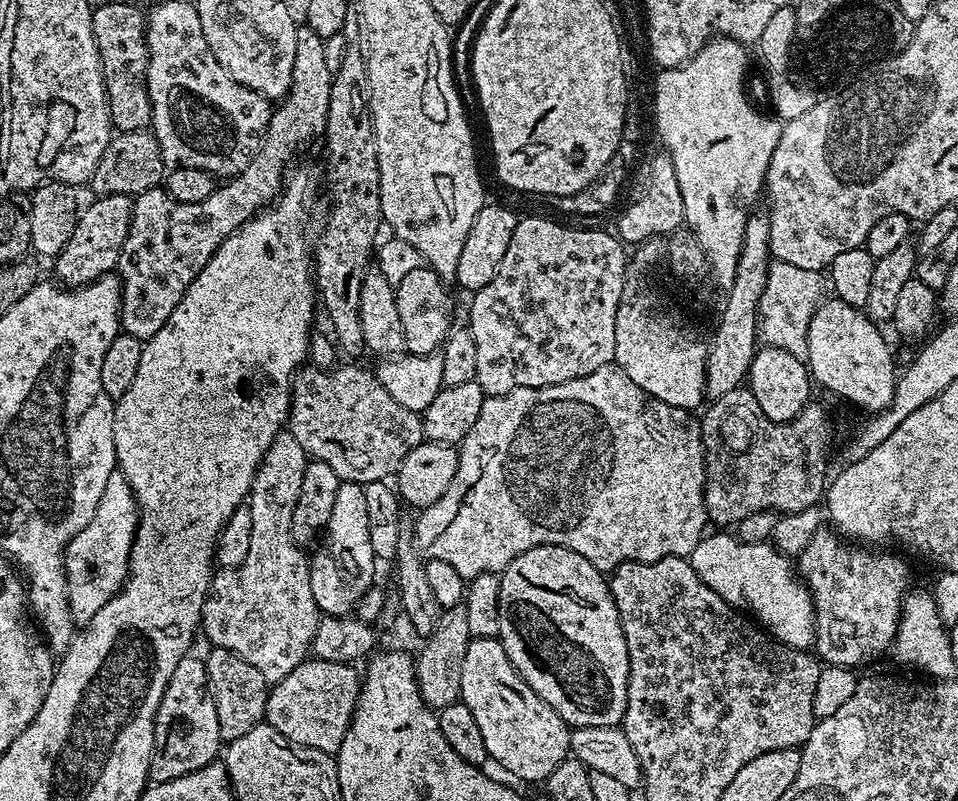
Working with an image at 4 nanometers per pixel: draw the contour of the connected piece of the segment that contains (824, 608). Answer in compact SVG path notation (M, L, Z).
M821 526L818 534L810 538L806 550L798 557L798 575L812 593L812 603L816 610L816 639L814 652L825 665L837 664L843 668L859 669L859 664L887 653L896 641L896 631L900 625L900 610L904 598L909 595L908 583L912 572L900 556L891 556L884 550L873 550L859 543L849 543L839 532L828 526Z

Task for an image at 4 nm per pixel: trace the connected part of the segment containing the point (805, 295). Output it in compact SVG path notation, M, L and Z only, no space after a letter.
M773 259L768 265L766 290L762 290L758 317L758 336L767 347L781 348L795 356L807 357L810 318L814 318L816 308L822 302L824 288L826 292L825 281L823 284L820 279L821 273L790 266L790 262Z

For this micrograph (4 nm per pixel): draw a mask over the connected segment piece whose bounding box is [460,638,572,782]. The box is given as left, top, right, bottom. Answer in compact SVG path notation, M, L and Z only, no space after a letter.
M473 638L470 646L466 650L466 659L462 661L462 686L460 687L460 700L466 706L470 706L470 711L474 714L474 719L478 722L478 727L482 730L482 738L486 742L486 750L488 751L488 759L494 765L501 764L506 771L512 776L517 776L520 780L540 780L547 781L550 774L554 774L556 767L563 761L569 759L570 756L570 738L572 733L569 724L559 716L546 702L542 702L542 698L538 698L538 694L534 694L534 690L530 690L527 682L520 677L518 670L510 662L510 658L506 654L506 650L500 645L499 639L494 640L478 640Z

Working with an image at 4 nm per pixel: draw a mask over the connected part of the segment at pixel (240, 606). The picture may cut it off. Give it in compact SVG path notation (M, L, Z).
M282 430L274 438L274 442L270 442L270 446L264 451L262 462L258 466L258 470L254 474L254 482L252 490L248 494L246 507L250 510L250 550L246 550L246 558L242 562L242 566L237 568L220 568L212 577L212 587L208 589L208 600L204 604L204 615L202 617L202 636L209 640L212 648L225 648L234 654L238 654L238 658L246 658L246 662L250 662L250 666L254 666L254 670L258 670L258 674L262 674L262 678L266 678L269 685L277 684L282 678L286 678L286 674L290 674L290 670L294 670L294 666L298 666L304 660L309 659L312 650L312 639L314 638L314 630L318 626L321 618L320 607L314 602L314 590L310 590L310 563L309 557L306 555L305 549L294 542L292 537L292 519L294 518L294 502L298 502L298 494L302 490L302 474L306 474L306 466L310 457L308 453L302 450L302 446L298 446L298 438L294 438L292 433Z

